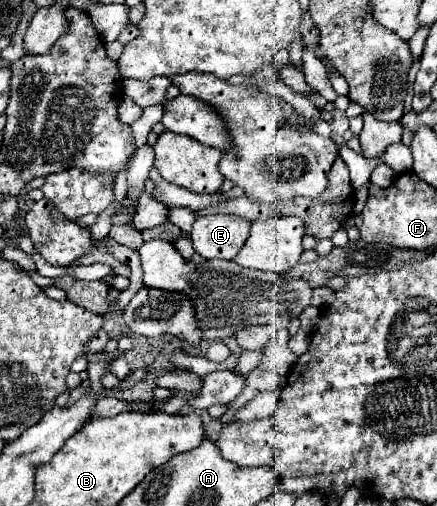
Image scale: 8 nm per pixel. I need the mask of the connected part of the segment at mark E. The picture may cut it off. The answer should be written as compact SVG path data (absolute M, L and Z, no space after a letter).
M210 214L196 218L190 238L194 250L204 258L232 260L246 242L248 234L250 222L244 218L234 214Z

